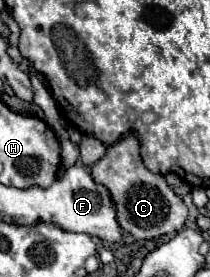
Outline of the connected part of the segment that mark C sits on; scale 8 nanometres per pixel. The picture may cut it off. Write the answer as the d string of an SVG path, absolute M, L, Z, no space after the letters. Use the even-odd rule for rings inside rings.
M129 135L123 137L115 147L109 147L105 157L91 167L95 183L107 187L113 207L117 211L117 223L127 231L135 241L149 241L183 229L187 221L187 207L179 195L167 185L163 175L151 173L143 167L139 159L139 141Z

